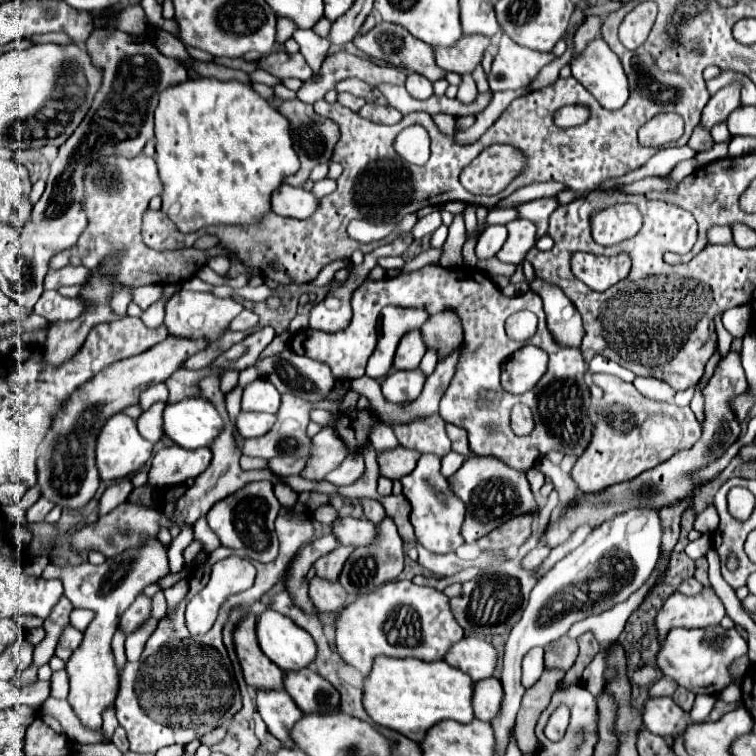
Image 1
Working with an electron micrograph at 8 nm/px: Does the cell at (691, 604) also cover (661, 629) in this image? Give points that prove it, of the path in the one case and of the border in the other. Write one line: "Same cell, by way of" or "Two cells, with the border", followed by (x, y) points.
Same cell, by way of (665, 621)

